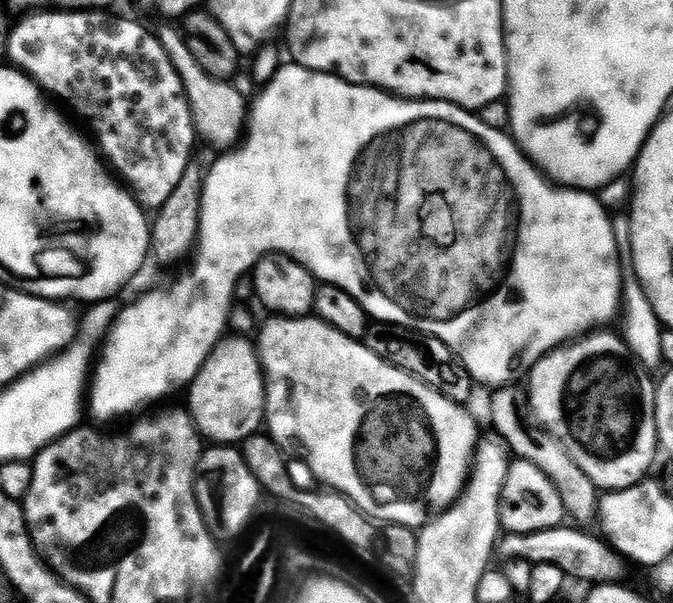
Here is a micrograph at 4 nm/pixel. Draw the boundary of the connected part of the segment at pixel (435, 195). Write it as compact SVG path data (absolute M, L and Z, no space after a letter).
M288 62L288 63L285 63L285 64L284 64L284 65L283 65L283 66L281 66L281 67L279 67L279 68L278 68L278 70L277 70L277 72L276 72L276 76L275 76L275 77L273 77L273 79L272 79L272 80L271 80L271 81L269 81L269 83L268 83L268 84L266 84L266 85L263 85L263 88L262 88L262 91L261 91L261 92L264 92L264 93L262 93L262 94L261 94L261 96L260 96L260 97L258 97L258 98L257 98L257 100L256 100L256 101L255 101L255 100L254 100L254 99L253 99L253 100L252 100L252 101L251 101L251 104L250 104L250 115L249 115L249 118L248 118L248 122L247 122L247 125L246 125L246 137L247 137L247 136L248 136L248 141L246 141L246 142L245 142L245 144L244 144L244 145L242 145L242 146L241 146L241 148L236 148L236 149L234 149L234 150L233 150L233 152L228 152L228 153L226 153L226 154L225 154L225 156L224 156L224 157L222 157L222 158L221 158L221 160L220 160L220 161L218 161L218 162L217 162L217 164L216 164L216 165L214 165L214 166L213 166L213 168L212 168L212 172L211 172L211 168L210 168L210 171L209 171L209 172L208 172L208 173L207 173L207 175L205 175L205 178L204 178L204 193L203 193L203 194L202 194L202 195L200 195L200 235L199 235L199 237L198 237L198 243L197 243L197 245L196 245L196 247L195 247L195 249L194 249L194 259L193 259L193 260L192 260L192 261L191 261L191 264L192 264L192 263L193 263L193 264L192 264L192 272L188 272L188 273L186 273L186 274L185 274L185 276L184 276L184 278L180 278L180 279L178 279L178 280L176 280L176 281L174 281L174 282L173 282L173 284L172 284L172 285L170 285L170 286L169 286L169 288L156 288L156 289L154 289L154 290L153 290L153 292L148 292L148 293L146 293L146 294L145 294L145 296L140 296L140 297L138 297L138 298L137 298L137 300L136 300L136 301L134 301L134 302L133 302L133 304L132 304L132 305L130 305L130 306L129 306L129 308L123 308L123 307L121 307L121 308L120 308L120 309L119 309L119 312L118 312L118 315L117 315L117 317L116 317L116 319L115 319L115 320L113 320L113 321L112 321L112 326L111 326L111 328L110 328L110 329L109 329L109 330L108 330L108 332L107 332L107 334L106 334L106 339L105 339L105 340L104 340L104 341L103 341L103 344L102 344L102 353L101 353L101 356L100 356L100 359L101 359L101 358L102 358L102 360L101 360L101 362L100 362L100 359L99 359L99 362L98 362L98 365L97 365L97 366L96 366L96 367L95 367L95 370L94 370L94 377L93 377L93 378L92 378L92 379L91 379L91 382L90 382L90 412L91 412L91 408L92 408L92 412L93 412L93 414L94 414L94 415L96 415L96 416L97 416L97 418L98 418L98 419L100 419L100 420L112 420L112 419L114 419L114 418L115 418L115 416L128 416L128 415L130 415L130 414L131 414L131 412L134 412L134 411L136 411L136 410L137 410L137 409L138 409L138 408L139 408L139 407L140 407L140 406L141 406L141 405L142 405L142 404L143 404L143 403L144 403L144 402L145 402L145 401L146 401L146 400L160 400L160 399L162 399L162 398L163 398L163 396L168 396L168 395L170 395L170 394L171 394L171 392L176 392L176 391L178 391L178 390L179 390L179 388L180 388L180 387L181 387L181 388L180 388L180 391L181 391L181 389L183 389L183 388L184 388L184 387L185 387L185 386L187 386L187 385L189 385L189 384L191 384L191 382L192 382L192 380L193 380L193 378L194 378L194 377L196 377L196 376L197 376L197 374L199 374L199 373L200 373L200 367L201 367L201 366L202 366L202 365L203 365L203 364L204 364L204 363L205 363L205 362L206 362L206 358L210 358L210 354L211 354L211 353L212 353L212 352L213 352L213 350L215 350L215 349L216 349L216 347L218 347L218 345L220 345L220 341L221 341L221 340L223 340L223 339L224 339L224 337L225 337L225 335L226 335L226 333L227 333L227 332L228 332L228 331L229 331L229 326L228 326L228 315L229 315L229 313L230 313L230 312L231 312L231 310L232 310L232 307L233 307L233 305L234 305L234 301L235 301L235 286L236 286L236 282L238 282L238 278L240 278L240 277L241 277L241 276L243 276L243 275L246 275L246 274L248 274L248 273L251 273L251 271L252 271L252 269L253 269L253 268L255 268L255 267L256 267L256 264L257 264L257 262L259 262L259 261L260 261L260 260L261 260L261 259L262 259L262 257L263 257L263 256L271 256L271 255L272 255L272 253L273 253L273 252L282 252L282 253L284 253L284 255L285 255L285 256L289 256L289 257L290 257L290 258L294 258L294 259L295 259L295 260L297 260L297 261L298 261L298 263L300 263L300 264L303 264L303 265L304 265L304 267L305 267L305 268L307 268L307 269L308 269L308 271L309 271L309 272L311 272L311 273L312 273L312 275L313 275L313 276L315 276L315 277L316 277L316 279L317 279L317 281L320 281L320 282L323 282L323 283L326 283L326 284L336 284L336 285L338 285L338 287L340 287L340 288L341 288L341 289L342 289L342 290L346 290L346 291L347 291L347 292L349 292L349 293L350 293L350 294L351 294L351 295L352 295L352 297L353 297L353 298L355 298L355 300L356 300L356 301L358 301L358 302L359 302L359 303L360 303L360 304L361 304L361 305L362 305L362 306L363 306L363 307L364 307L364 310L365 310L365 312L367 312L367 313L368 313L368 315L369 315L369 317L371 317L371 319L372 319L372 320L373 320L373 321L376 321L376 322L383 322L383 323L384 323L384 324L385 324L385 325L388 325L388 326L395 326L395 327L396 327L396 328L397 328L397 329L400 329L400 330L411 330L411 331L412 331L412 332L413 332L413 333L416 333L416 334L423 334L423 335L425 335L425 336L433 336L433 337L434 337L434 338L438 338L438 339L439 339L439 340L440 340L440 341L442 341L442 342L443 342L443 343L444 343L444 344L445 344L445 345L446 345L446 346L450 346L450 350L451 350L451 351L452 351L452 353L454 353L454 355L456 355L456 357L458 357L458 359L459 359L459 360L460 360L460 361L462 361L462 363L464 363L464 365L465 365L465 366L466 366L466 370L467 370L467 371L468 371L468 372L469 372L469 373L470 373L470 374L471 374L471 376L472 376L472 378L473 378L473 381L475 381L475 383L476 383L476 384L477 384L477 385L480 385L480 384L489 384L489 386L490 386L490 387L489 387L489 389L492 389L492 390L495 390L495 389L498 389L498 388L502 388L502 387L505 387L505 386L512 386L512 385L515 385L515 384L516 384L516 383L517 383L517 381L519 381L519 380L516 380L516 379L518 379L518 378L519 378L519 376L520 376L520 375L522 375L522 374L523 374L523 372L524 372L524 375L525 375L525 373L527 373L527 372L528 372L528 371L529 371L529 370L530 370L530 369L532 369L532 367L533 367L533 366L535 366L535 364L536 364L536 363L538 363L538 362L539 362L539 361L540 361L540 360L541 360L541 359L542 359L542 358L543 358L543 356L548 356L548 355L550 355L550 354L551 354L551 353L552 353L552 351L553 351L553 350L554 350L554 349L555 349L555 348L562 348L562 347L565 347L565 345L567 345L567 344L568 344L568 343L569 343L569 342L572 342L572 341L575 341L575 340L576 340L576 339L577 339L577 338L583 338L583 337L585 337L585 336L587 336L587 335L589 335L589 334L592 334L592 333L595 333L595 332L596 332L596 331L597 331L597 330L600 330L600 329L603 329L603 328L604 328L604 327L605 327L605 326L608 326L608 325L611 325L611 324L608 324L608 323L610 323L610 322L611 322L611 320L612 320L612 319L614 319L614 318L615 318L615 316L616 316L616 319L617 319L617 317L619 317L619 316L620 316L620 315L621 315L621 312L622 312L622 299L621 299L621 292L622 292L622 290L623 290L623 288L624 288L624 279L625 279L625 277L626 277L626 276L625 276L625 273L624 273L624 272L622 272L622 273L620 273L620 259L622 259L622 253L621 253L621 252L620 252L620 250L619 250L619 244L618 244L618 242L617 242L617 241L616 241L616 234L615 234L615 226L614 226L614 224L613 224L613 217L612 217L612 216L611 216L611 215L610 215L610 212L609 212L609 209L607 209L607 208L605 208L605 207L604 207L604 205L603 205L603 204L601 204L601 203L600 203L600 201L599 201L599 199L597 199L597 197L596 197L596 196L595 196L595 195L593 195L593 193L592 193L592 192L591 192L591 191L588 191L588 190L573 190L573 189L571 189L571 188L561 188L561 187L559 187L559 186L553 186L553 185L552 185L552 184L551 184L551 183L549 183L549 181L548 181L548 180L547 180L547 179L545 179L545 177L544 177L544 176L543 176L543 175L542 175L542 173L541 173L541 171L540 171L540 169L539 169L539 168L537 168L537 167L536 167L536 165L535 165L535 164L533 164L533 163L532 163L532 161L531 161L531 160L529 160L529 159L528 159L528 157L527 157L527 156L525 156L525 155L524 155L524 153L523 153L523 152L521 152L521 150L520 150L520 148L519 148L519 147L518 147L518 146L517 146L517 145L516 145L516 142L515 142L515 140L513 140L513 139L512 139L512 137L511 137L511 135L509 135L509 133L508 133L508 132L507 132L507 131L500 131L500 130L498 130L498 129L491 129L491 128L490 128L490 126L488 126L488 125L487 125L487 124L485 124L485 122L482 122L482 121L481 121L481 120L480 120L480 118L479 118L479 115L477 115L477 113L474 113L474 112L469 112L469 111L468 111L468 109L467 109L467 108L460 108L460 107L458 107L458 106L457 106L457 104L448 104L448 103L446 103L446 101L445 101L445 100L406 100L406 99L403 99L403 98L401 98L401 97L398 97L398 96L394 96L394 95L391 95L391 94L389 94L389 93L387 93L387 92L381 92L381 91L380 91L380 89L379 89L379 88L365 88L365 87L364 87L364 85L363 85L363 84L347 84L347 83L346 83L346 82L345 82L345 81L344 81L344 80L339 80L339 78L337 78L337 76L329 76L329 75L328 75L328 73L327 73L327 72L311 72L311 70L310 70L310 69L309 69L309 68L302 68L302 67L300 67L300 65L299 65L299 64L297 64L297 63L295 63L295 62Z

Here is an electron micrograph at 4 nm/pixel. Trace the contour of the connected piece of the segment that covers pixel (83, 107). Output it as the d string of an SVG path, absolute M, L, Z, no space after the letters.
M37 10L25 15L21 19L24 21L17 28L15 25L9 31L6 56L7 59L12 59L9 61L15 67L25 72L26 75L31 76L49 97L55 98L57 101L65 100L92 127L93 133L91 132L91 135L94 137L103 159L111 165L115 175L131 189L140 207L145 210L159 210L166 202L166 198L170 198L170 194L174 194L178 182L182 182L182 174L186 174L189 164L193 163L194 160L192 147L198 143L198 137L196 127L192 121L192 115L190 114L190 102L186 98L186 90L182 86L182 78L178 78L178 70L174 70L174 66L170 62L166 50L160 44L159 35L152 33L151 36L136 20L123 20L120 16L112 15L116 14L109 14L104 10L85 10L83 12L74 12L71 10Z

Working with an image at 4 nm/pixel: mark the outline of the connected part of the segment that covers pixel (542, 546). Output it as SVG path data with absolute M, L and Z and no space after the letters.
M561 526L550 530L538 530L518 534L517 532L507 533L499 541L498 550L506 558L516 560L528 560L531 564L549 564L558 566L563 570L565 577L576 580L585 580L588 586L598 584L619 584L625 578L624 564L625 557L621 556L607 540L599 535L591 536L588 532L579 532L576 528Z

